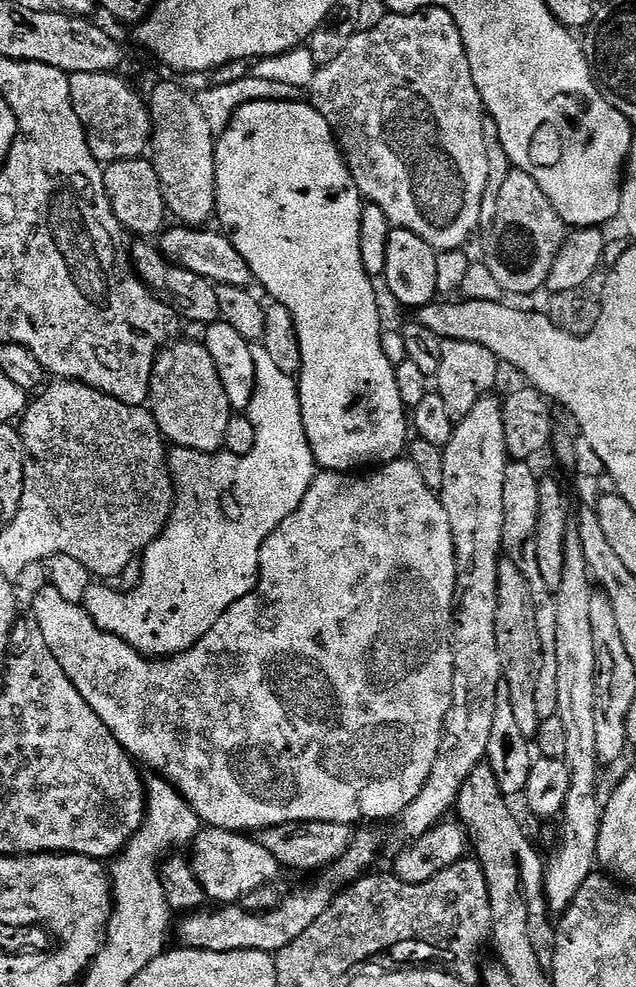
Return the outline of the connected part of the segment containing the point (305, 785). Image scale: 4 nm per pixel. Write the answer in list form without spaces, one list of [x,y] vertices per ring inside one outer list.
[[[401,458],[391,460],[367,474],[321,471],[316,475],[298,510],[283,520],[270,538],[266,538],[260,555],[260,578],[256,589],[246,598],[234,602],[234,606],[230,606],[230,610],[214,622],[211,630],[193,648],[178,656],[143,656],[122,638],[98,627],[83,604],[66,602],[66,598],[62,598],[62,594],[51,586],[37,590],[30,616],[38,622],[42,638],[46,638],[46,646],[50,646],[54,658],[58,658],[58,666],[66,670],[66,678],[74,682],[78,694],[86,698],[90,710],[106,722],[110,734],[118,738],[133,760],[141,765],[149,764],[156,771],[153,773],[173,784],[207,827],[256,834],[279,824],[342,822],[360,826],[363,820],[403,817],[410,802],[414,802],[427,786],[436,759],[440,757],[444,724],[448,721],[454,690],[454,613],[457,607],[456,547],[450,518],[446,518],[439,495],[430,490],[422,474],[418,474],[418,466],[414,466],[410,458]]]

